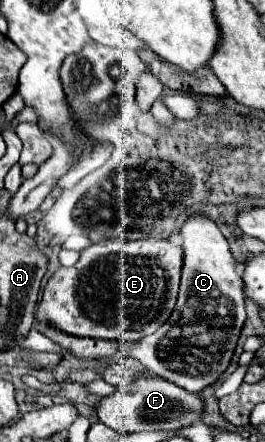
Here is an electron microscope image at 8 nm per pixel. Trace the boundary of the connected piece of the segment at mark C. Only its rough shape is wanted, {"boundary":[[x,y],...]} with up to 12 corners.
{"boundary":[[212,218],[184,220],[176,308],[126,356],[200,392],[230,364],[244,284]]}

